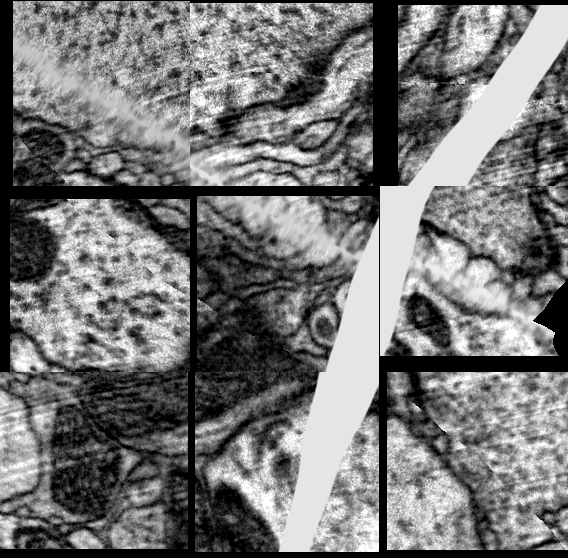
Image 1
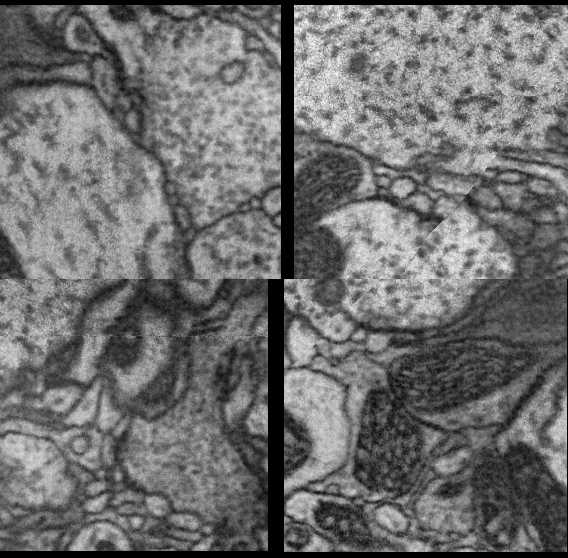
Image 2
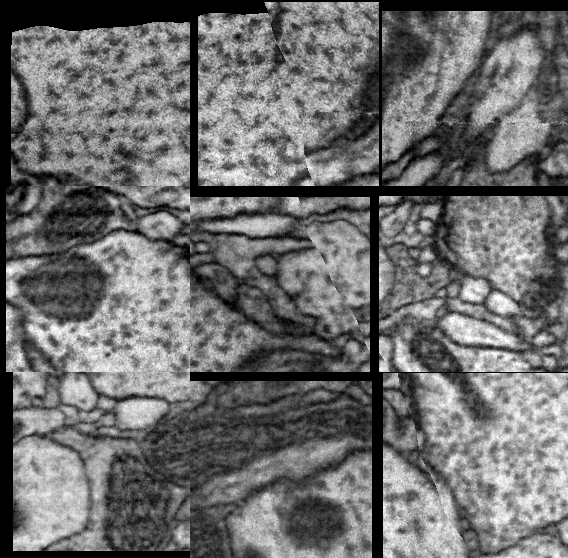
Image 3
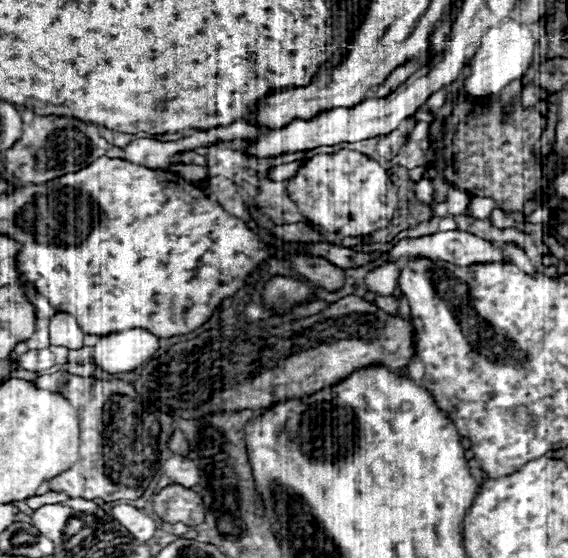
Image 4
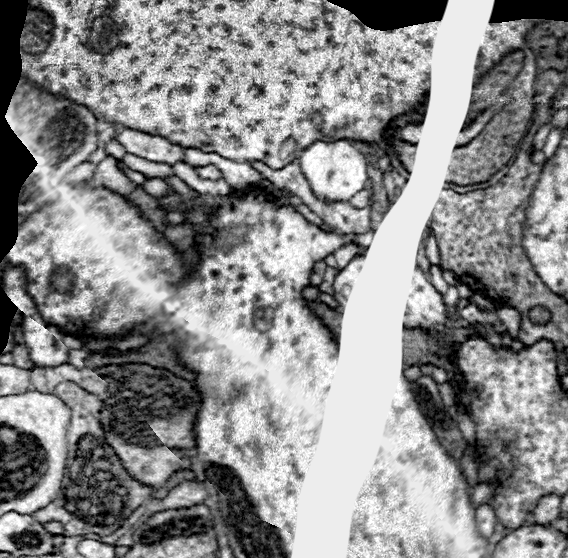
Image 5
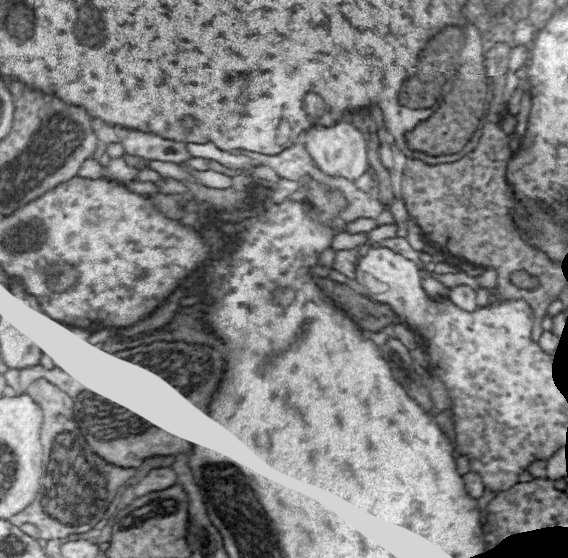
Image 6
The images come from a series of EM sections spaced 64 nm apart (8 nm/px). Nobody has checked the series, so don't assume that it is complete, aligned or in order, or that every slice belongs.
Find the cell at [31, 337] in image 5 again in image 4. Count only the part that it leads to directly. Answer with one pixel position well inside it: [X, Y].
[64, 331]

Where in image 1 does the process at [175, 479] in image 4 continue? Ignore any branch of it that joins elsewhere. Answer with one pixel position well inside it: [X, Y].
[145, 493]

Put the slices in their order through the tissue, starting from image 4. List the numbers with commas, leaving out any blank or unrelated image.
4, 3, 1, 2, 6, 5

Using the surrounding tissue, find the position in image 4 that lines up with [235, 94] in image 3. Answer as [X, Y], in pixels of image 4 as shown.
[207, 13]

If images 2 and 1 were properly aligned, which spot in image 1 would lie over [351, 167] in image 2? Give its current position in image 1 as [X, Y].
[56, 141]

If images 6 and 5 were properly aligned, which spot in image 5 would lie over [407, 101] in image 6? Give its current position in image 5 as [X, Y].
[411, 120]

